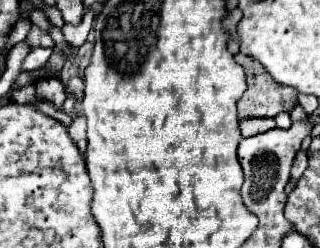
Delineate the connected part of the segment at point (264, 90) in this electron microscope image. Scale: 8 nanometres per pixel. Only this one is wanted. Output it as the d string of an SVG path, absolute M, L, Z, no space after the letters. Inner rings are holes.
M238 52L236 62L242 64L248 78L246 96L238 102L238 118L274 118L298 104L298 92L274 82L258 60Z

